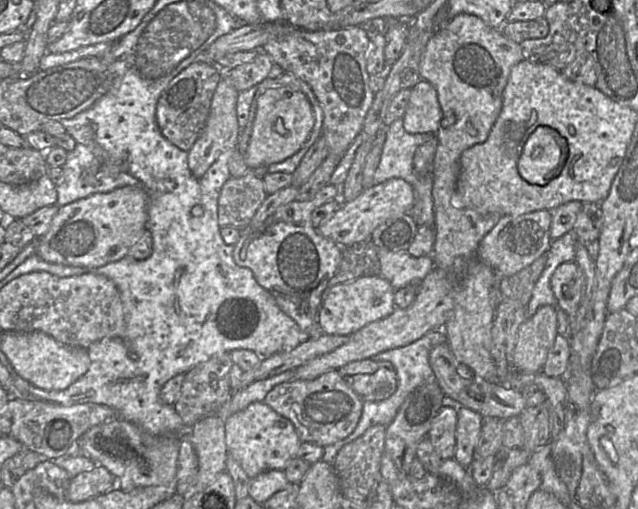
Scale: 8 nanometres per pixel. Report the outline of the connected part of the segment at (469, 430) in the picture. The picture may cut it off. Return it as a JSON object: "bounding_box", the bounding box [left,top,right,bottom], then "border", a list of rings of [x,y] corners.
{"bounding_box":[454,406,483,468],"border":[[[458,406],[456,446],[454,459],[468,468],[474,459],[475,447],[480,437],[483,417],[476,411]]]}

